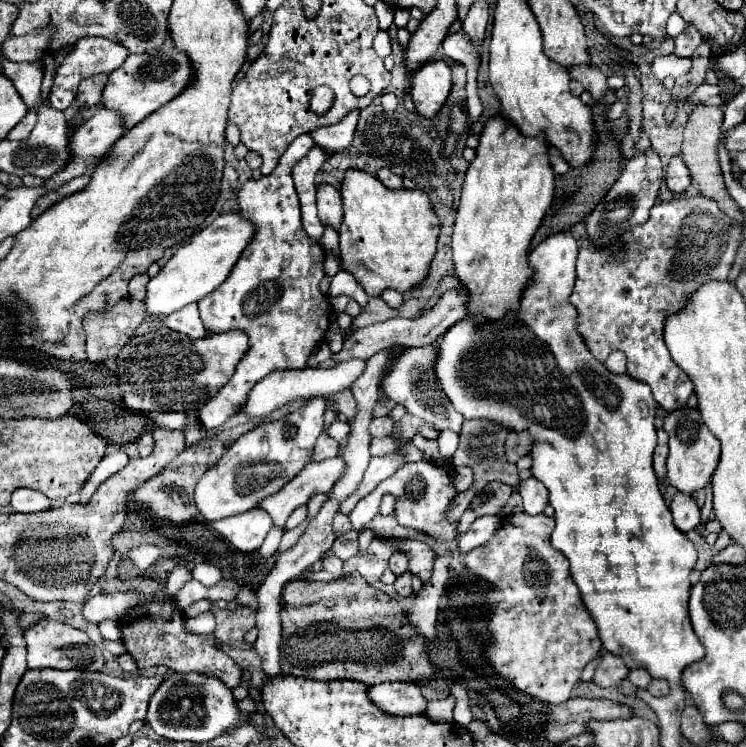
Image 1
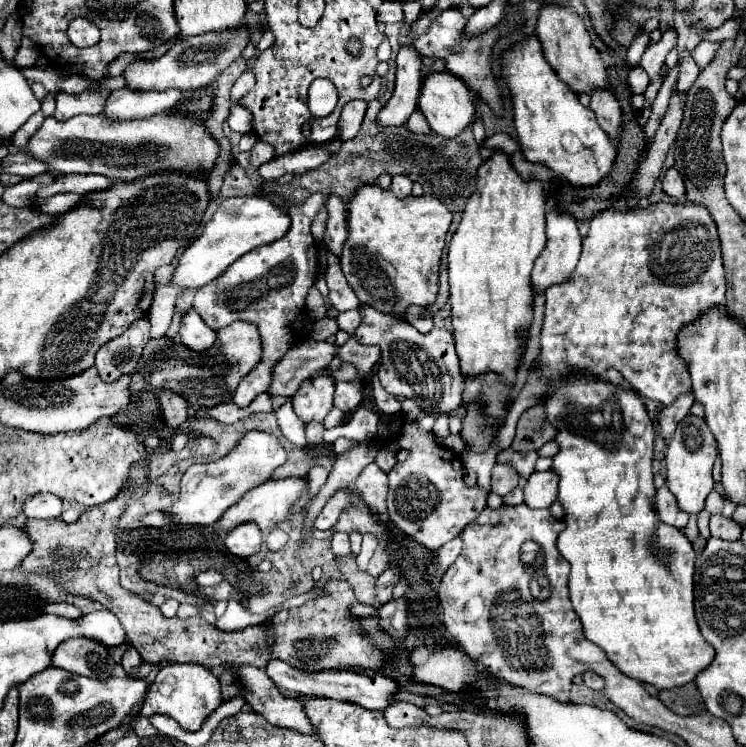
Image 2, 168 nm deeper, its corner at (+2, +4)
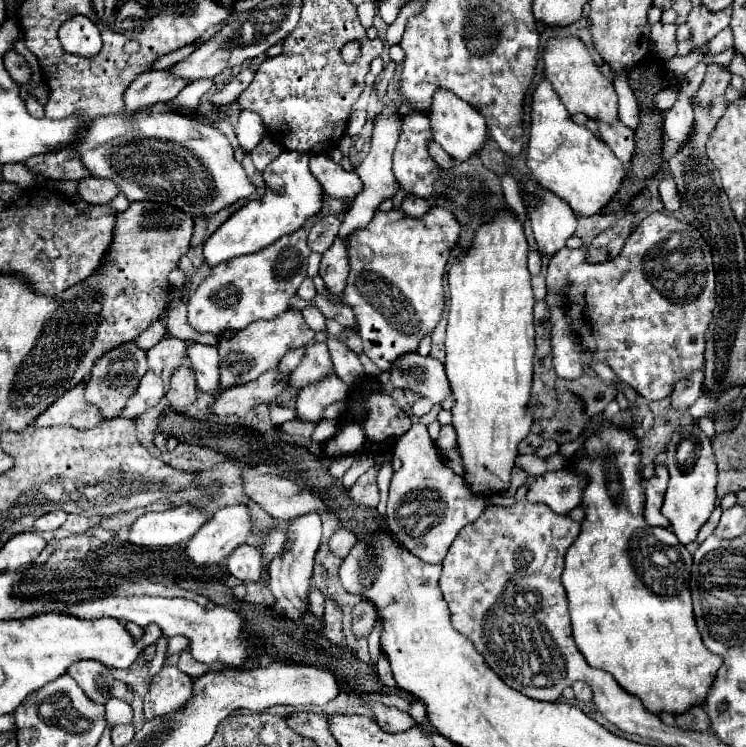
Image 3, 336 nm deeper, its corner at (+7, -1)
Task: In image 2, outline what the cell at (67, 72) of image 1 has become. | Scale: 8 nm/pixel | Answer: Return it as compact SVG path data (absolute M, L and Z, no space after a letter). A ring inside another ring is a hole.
M77 18L73 20L73 24L69 24L69 40L79 50L91 48L93 44L97 44L97 26L85 18Z

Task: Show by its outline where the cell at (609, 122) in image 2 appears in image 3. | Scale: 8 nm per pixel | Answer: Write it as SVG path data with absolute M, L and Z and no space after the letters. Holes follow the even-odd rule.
M616 123L616 125L600 125L600 133L604 143L614 151L614 155L622 161L622 163L630 163L634 157L634 149L636 149L636 135L632 129L628 129L624 123Z

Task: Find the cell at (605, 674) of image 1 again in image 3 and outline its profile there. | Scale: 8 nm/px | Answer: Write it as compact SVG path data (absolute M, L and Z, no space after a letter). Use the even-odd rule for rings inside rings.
M576 681L576 685L572 685L572 689L574 689L574 697L578 701L592 701L590 685L584 685L584 681Z

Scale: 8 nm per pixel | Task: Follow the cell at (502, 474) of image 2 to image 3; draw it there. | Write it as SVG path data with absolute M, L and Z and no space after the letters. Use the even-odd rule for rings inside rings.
M516 467L516 469L512 471L512 487L510 487L510 491L508 491L508 493L504 493L504 497L514 497L516 489L518 489L520 485L524 485L524 483L526 483L526 479L528 479L528 473L524 473L524 471L522 471L522 467Z

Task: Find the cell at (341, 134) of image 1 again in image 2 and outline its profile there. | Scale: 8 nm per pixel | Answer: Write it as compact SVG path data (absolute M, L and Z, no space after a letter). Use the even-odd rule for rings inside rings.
M353 100L353 102L345 104L345 108L341 112L341 118L339 118L339 124L337 124L337 138L341 142L357 136L357 132L361 128L361 122L363 122L365 108L367 108L367 104L363 100Z

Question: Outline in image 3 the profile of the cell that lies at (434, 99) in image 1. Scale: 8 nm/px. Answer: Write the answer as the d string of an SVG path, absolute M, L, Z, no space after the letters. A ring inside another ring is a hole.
M440 89L440 93L436 93L432 109L428 111L428 117L430 117L432 129L434 129L434 141L452 159L468 161L472 155L480 153L480 149L484 147L484 143L488 139L488 127L486 127L482 113L478 109L474 109L472 105L468 105L466 101L460 101L454 93L448 93L446 89Z

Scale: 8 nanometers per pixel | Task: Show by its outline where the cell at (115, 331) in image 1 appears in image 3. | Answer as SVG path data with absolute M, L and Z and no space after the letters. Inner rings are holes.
M134 341L124 343L112 351L108 351L104 357L100 357L92 367L92 379L86 387L86 401L100 409L100 415L104 419L114 419L122 415L122 409L126 407L126 401L136 393L140 377L148 371L146 353L134 345Z

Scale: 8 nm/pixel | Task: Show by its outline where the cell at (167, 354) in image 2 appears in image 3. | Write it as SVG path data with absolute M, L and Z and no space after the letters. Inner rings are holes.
M288 309L272 321L256 321L246 329L238 331L234 339L220 341L220 383L224 387L248 383L258 379L262 373L274 369L286 351L310 345L314 341L314 331L306 325L302 311Z

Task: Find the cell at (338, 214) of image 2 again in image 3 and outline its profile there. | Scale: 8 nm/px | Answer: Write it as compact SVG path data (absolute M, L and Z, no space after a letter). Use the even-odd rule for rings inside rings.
M336 239L334 245L326 253L322 253L320 277L324 279L326 291L340 299L344 293L344 287L346 287L348 271L350 271L350 263L348 263L346 247L340 239Z

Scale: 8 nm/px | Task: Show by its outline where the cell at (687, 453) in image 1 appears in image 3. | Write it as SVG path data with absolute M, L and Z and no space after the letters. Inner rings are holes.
M698 425L678 427L672 435L672 441L666 449L666 467L670 471L670 483L664 495L662 515L670 521L674 535L682 545L690 545L696 541L700 527L708 521L710 513L716 507L716 459L712 453L710 439L702 433Z

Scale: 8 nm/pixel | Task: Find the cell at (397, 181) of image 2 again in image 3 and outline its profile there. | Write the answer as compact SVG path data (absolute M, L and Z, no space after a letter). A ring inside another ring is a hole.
M408 197L402 203L402 209L406 215L410 217L422 217L424 213L428 213L432 209L432 203L428 199L420 199L420 197Z

